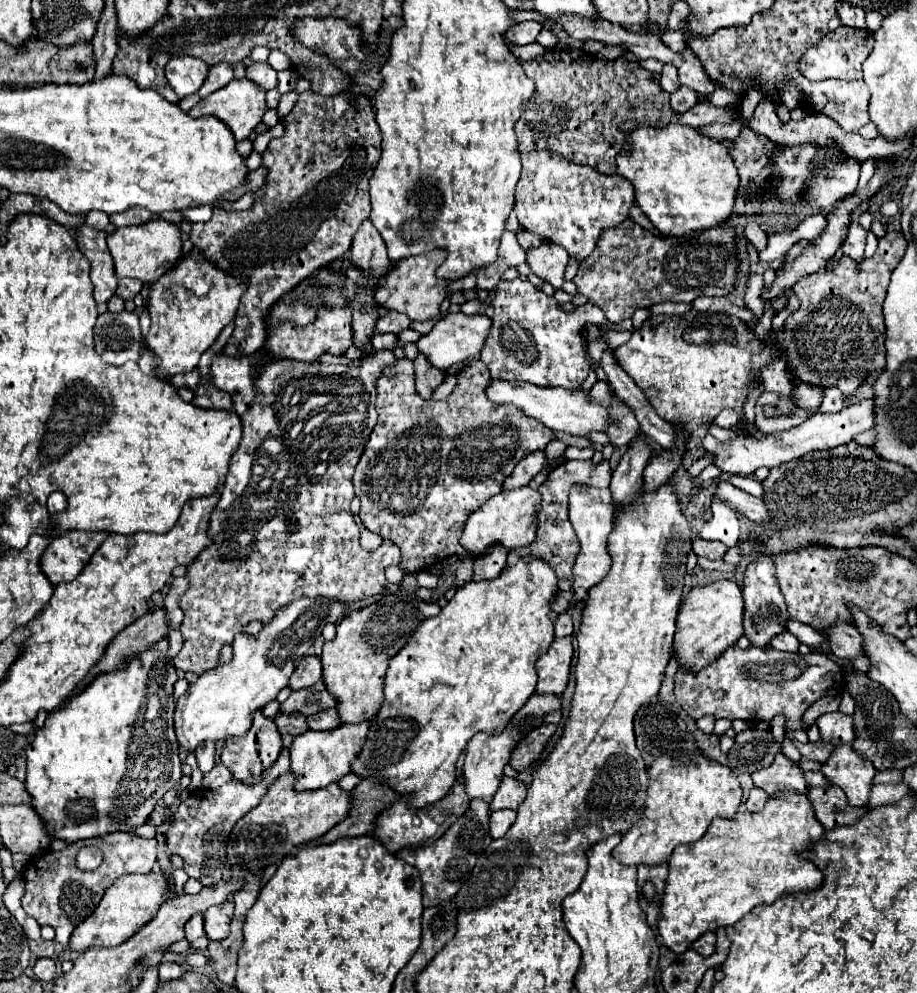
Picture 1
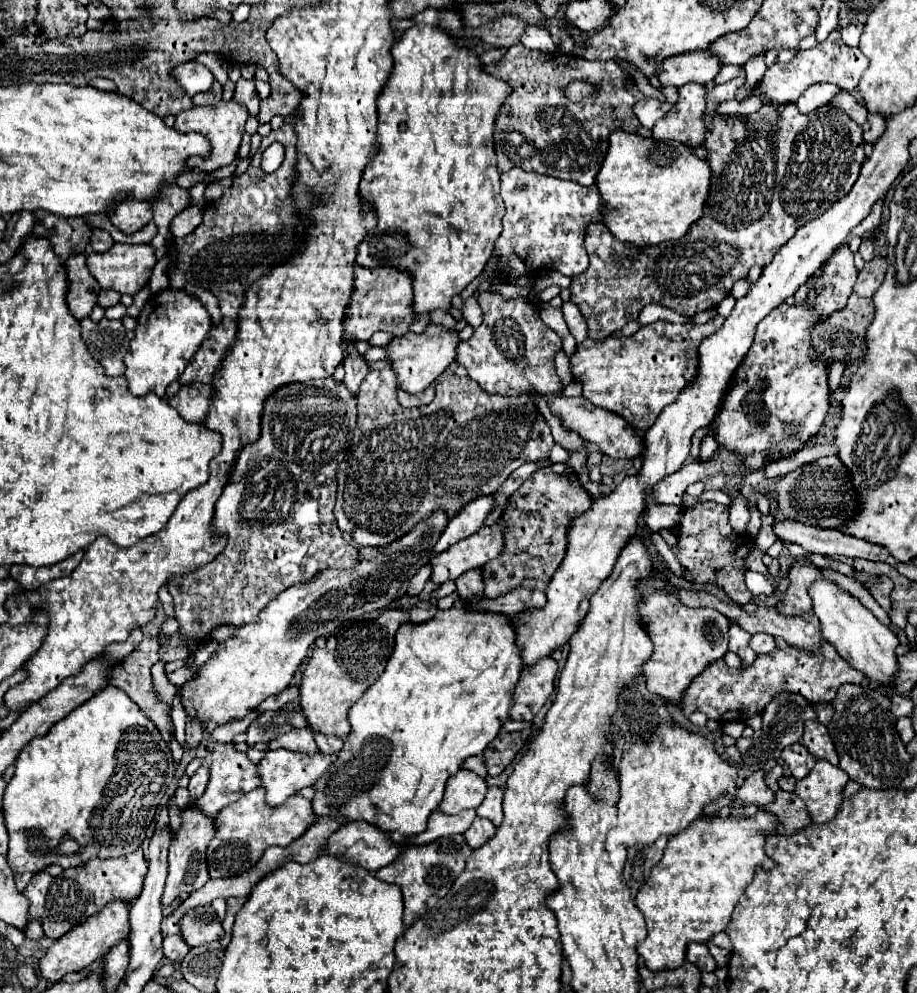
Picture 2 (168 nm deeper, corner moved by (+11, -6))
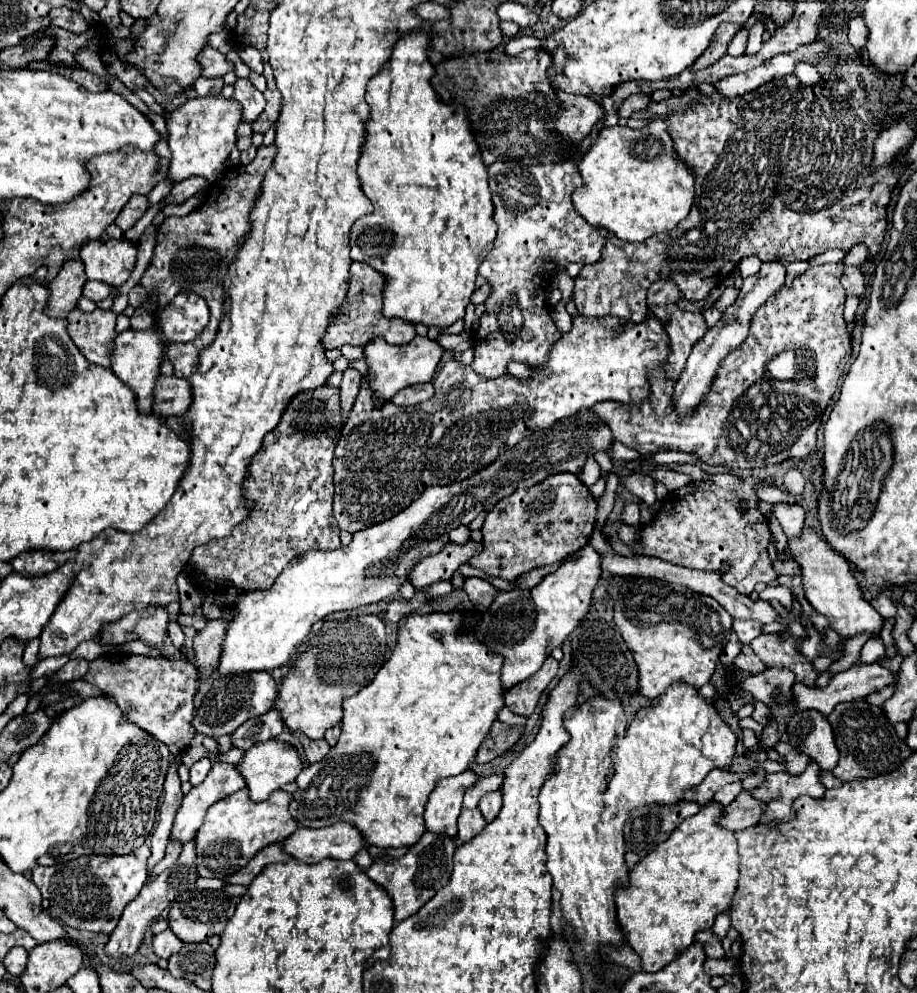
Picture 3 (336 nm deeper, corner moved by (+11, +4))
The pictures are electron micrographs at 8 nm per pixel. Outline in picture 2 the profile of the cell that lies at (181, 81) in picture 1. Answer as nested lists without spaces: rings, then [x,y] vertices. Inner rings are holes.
[[[198,61],[180,63],[180,67],[174,67],[172,77],[182,85],[184,93],[188,93],[190,97],[196,93],[208,91],[214,81],[214,75],[210,73],[210,69]]]

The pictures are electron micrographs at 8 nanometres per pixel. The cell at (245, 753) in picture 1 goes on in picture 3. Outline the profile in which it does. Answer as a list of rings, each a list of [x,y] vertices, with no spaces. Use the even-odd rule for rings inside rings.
[[[214,763],[208,777],[198,787],[192,787],[188,795],[184,795],[172,825],[170,841],[178,841],[180,845],[192,841],[196,837],[196,831],[204,823],[206,811],[222,797],[244,789],[244,785],[244,777],[234,765]]]

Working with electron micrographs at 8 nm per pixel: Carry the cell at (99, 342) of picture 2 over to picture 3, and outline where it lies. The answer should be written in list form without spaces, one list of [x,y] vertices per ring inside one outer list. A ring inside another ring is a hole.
[[[72,309],[68,313],[68,333],[74,345],[82,351],[82,355],[100,367],[110,367],[110,345],[116,337],[116,315],[112,311],[94,309],[92,313],[84,313],[80,309]]]

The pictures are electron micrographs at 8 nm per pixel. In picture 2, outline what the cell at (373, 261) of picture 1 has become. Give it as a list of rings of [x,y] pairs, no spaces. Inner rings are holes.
[[[346,343],[346,357],[344,357],[344,369],[346,369],[346,377],[344,377],[344,385],[356,395],[358,387],[362,383],[362,379],[368,373],[368,361],[364,359],[364,355],[358,353],[356,343]]]

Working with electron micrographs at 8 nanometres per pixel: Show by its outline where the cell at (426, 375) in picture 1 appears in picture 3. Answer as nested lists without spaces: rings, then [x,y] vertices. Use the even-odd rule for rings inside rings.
[[[422,383],[422,385],[412,385],[412,387],[398,391],[392,397],[392,403],[400,405],[400,407],[408,407],[408,405],[418,405],[422,401],[428,401],[432,395],[434,395],[432,383]]]

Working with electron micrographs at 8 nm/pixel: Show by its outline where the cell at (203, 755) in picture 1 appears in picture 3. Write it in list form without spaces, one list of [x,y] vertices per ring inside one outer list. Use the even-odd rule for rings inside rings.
[[[224,617],[208,621],[208,625],[194,637],[194,659],[198,665],[200,681],[212,679],[212,665],[218,663],[222,653],[222,641],[228,629],[228,621]]]

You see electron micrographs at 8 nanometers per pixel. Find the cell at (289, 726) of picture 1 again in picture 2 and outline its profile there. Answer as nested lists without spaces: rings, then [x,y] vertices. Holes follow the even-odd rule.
[[[294,729],[294,731],[280,735],[278,739],[272,739],[268,743],[268,749],[278,749],[278,747],[286,747],[292,751],[308,751],[308,753],[318,751],[318,747],[314,743],[314,735],[310,729]]]

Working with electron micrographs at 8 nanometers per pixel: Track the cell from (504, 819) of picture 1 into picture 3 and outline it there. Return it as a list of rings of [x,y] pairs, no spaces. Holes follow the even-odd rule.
[[[462,809],[458,817],[458,839],[462,843],[470,841],[484,829],[486,821],[482,819],[482,813],[478,809]]]

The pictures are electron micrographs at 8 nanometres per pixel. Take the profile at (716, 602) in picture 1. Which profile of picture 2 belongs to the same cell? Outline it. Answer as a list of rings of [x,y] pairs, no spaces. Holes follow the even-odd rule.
[[[654,591],[646,595],[646,599],[640,603],[642,619],[646,619],[646,629],[650,631],[650,639],[654,643],[654,655],[648,659],[648,663],[642,667],[642,673],[646,677],[646,685],[652,693],[664,697],[666,701],[678,703],[684,689],[690,685],[690,681],[706,669],[712,661],[720,659],[728,651],[728,617],[720,611],[714,611],[710,607],[686,607],[676,595],[666,591]]]

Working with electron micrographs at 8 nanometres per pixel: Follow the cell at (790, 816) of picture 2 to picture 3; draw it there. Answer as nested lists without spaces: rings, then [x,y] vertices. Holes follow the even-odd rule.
[[[742,791],[742,795],[734,803],[730,803],[728,807],[722,807],[720,825],[730,831],[740,831],[744,827],[756,825],[762,811],[764,811],[764,803],[754,799],[750,791]]]

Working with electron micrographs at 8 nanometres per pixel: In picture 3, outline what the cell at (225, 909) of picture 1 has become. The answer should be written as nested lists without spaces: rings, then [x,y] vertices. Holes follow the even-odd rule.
[[[184,891],[170,907],[168,913],[168,927],[174,931],[176,937],[184,943],[200,943],[212,935],[220,935],[222,929],[226,927],[228,919],[234,915],[238,897],[230,897],[224,891]]]

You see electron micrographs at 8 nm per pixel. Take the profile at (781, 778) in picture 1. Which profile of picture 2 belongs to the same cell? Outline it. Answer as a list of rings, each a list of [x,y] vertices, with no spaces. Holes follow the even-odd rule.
[[[762,771],[752,773],[750,777],[746,777],[746,781],[742,783],[742,787],[738,789],[736,797],[742,805],[756,805],[756,807],[764,807],[768,803],[772,803],[774,799],[774,791],[766,785],[766,775]]]

